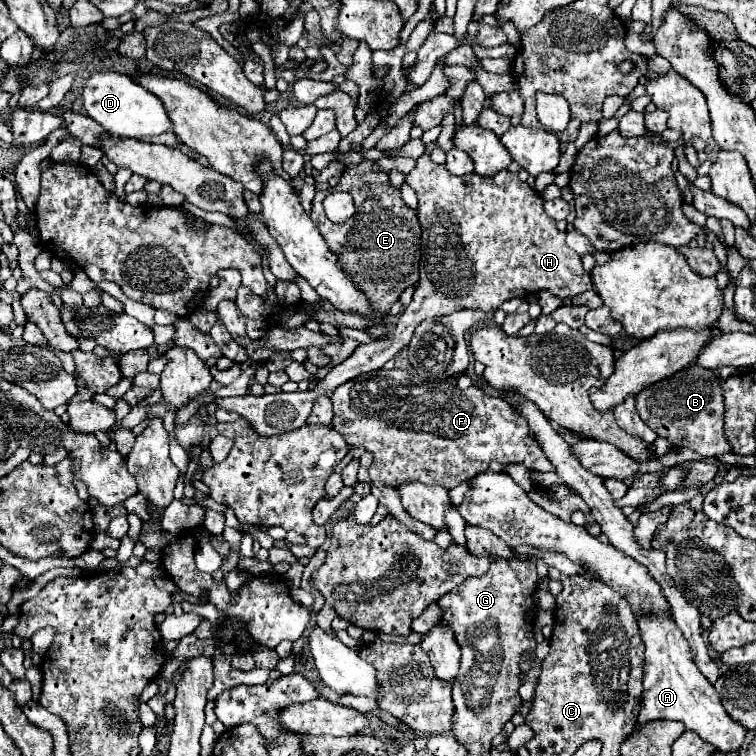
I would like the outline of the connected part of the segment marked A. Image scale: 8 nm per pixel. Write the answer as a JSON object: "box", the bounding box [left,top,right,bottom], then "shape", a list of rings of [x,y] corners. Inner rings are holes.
{"box":[638,616,746,752],"shape":[[[648,616],[638,620],[638,626],[646,646],[644,698],[638,714],[638,726],[642,728],[652,720],[662,718],[680,720],[688,730],[696,732],[720,752],[738,750],[744,744],[746,730],[726,714],[714,686],[704,678],[704,674],[700,674],[700,670],[696,670],[690,646],[676,622],[668,616]]]}

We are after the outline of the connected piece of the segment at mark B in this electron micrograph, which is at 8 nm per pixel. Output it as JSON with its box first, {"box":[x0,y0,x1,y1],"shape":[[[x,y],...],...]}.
{"box":[636,366,732,456],"shape":[[[686,366],[674,376],[652,384],[636,396],[636,410],[640,418],[662,438],[676,448],[690,448],[700,456],[722,456],[732,452],[728,438],[724,436],[724,404],[722,404],[722,382],[716,372],[700,366]]]}

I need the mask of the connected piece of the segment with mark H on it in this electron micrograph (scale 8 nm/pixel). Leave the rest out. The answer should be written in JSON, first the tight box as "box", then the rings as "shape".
{"box":[214,152,592,436],"shape":[[[424,152],[418,160],[414,170],[406,176],[406,184],[414,188],[418,196],[418,208],[416,216],[422,228],[422,258],[420,258],[420,280],[416,284],[414,298],[410,306],[404,310],[404,314],[398,320],[398,326],[392,334],[392,342],[370,342],[360,344],[356,352],[346,358],[340,366],[332,368],[324,380],[316,384],[316,388],[306,392],[278,392],[278,394],[264,394],[264,396],[238,396],[238,398],[218,398],[214,404],[228,412],[238,412],[242,418],[250,422],[252,428],[260,436],[274,436],[284,434],[290,430],[298,430],[306,424],[306,418],[312,412],[316,396],[330,394],[334,388],[338,388],[342,382],[348,382],[364,372],[372,372],[376,368],[382,368],[390,358],[394,358],[396,352],[400,352],[412,338],[414,328],[424,318],[438,318],[452,314],[454,310],[462,308],[480,308],[480,310],[492,310],[500,306],[502,302],[510,298],[526,298],[528,294],[550,290],[558,298],[572,298],[580,292],[586,292],[592,288],[590,276],[582,268],[582,258],[570,250],[564,242],[566,232],[560,232],[556,228],[556,222],[544,212],[544,200],[538,196],[536,190],[532,190],[526,182],[518,180],[518,174],[512,174],[508,170],[502,170],[494,176],[480,176],[476,172],[464,174],[464,176],[452,176],[442,164],[436,164],[430,160],[428,152]]]}

